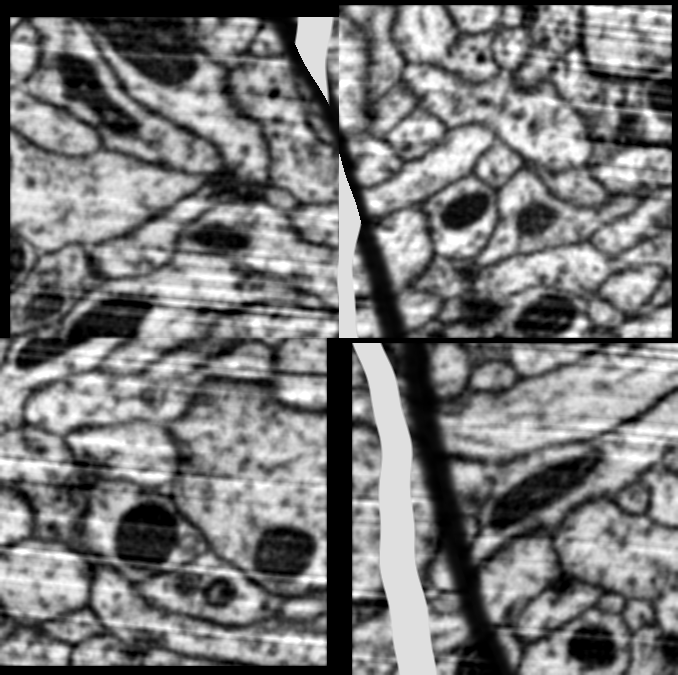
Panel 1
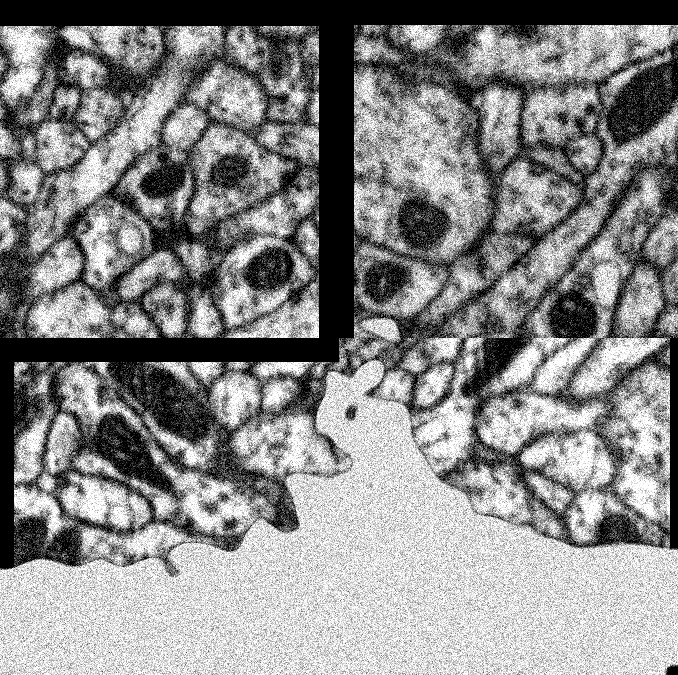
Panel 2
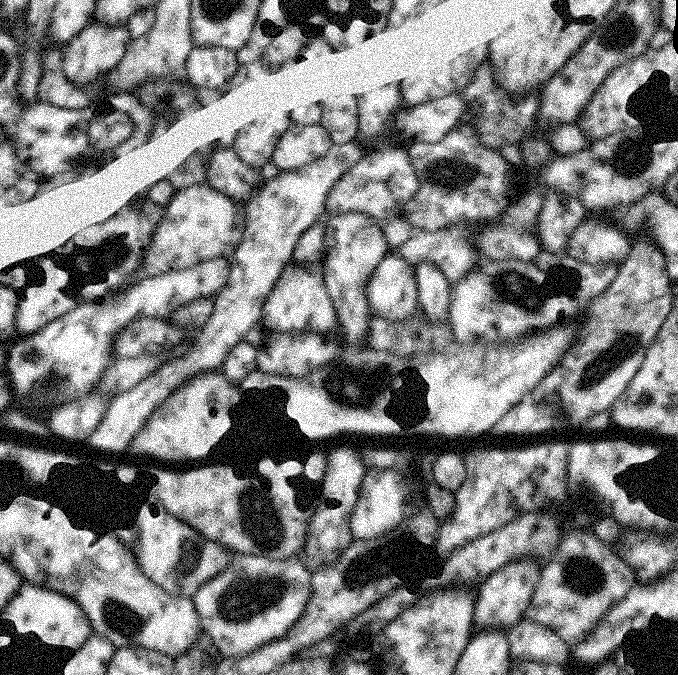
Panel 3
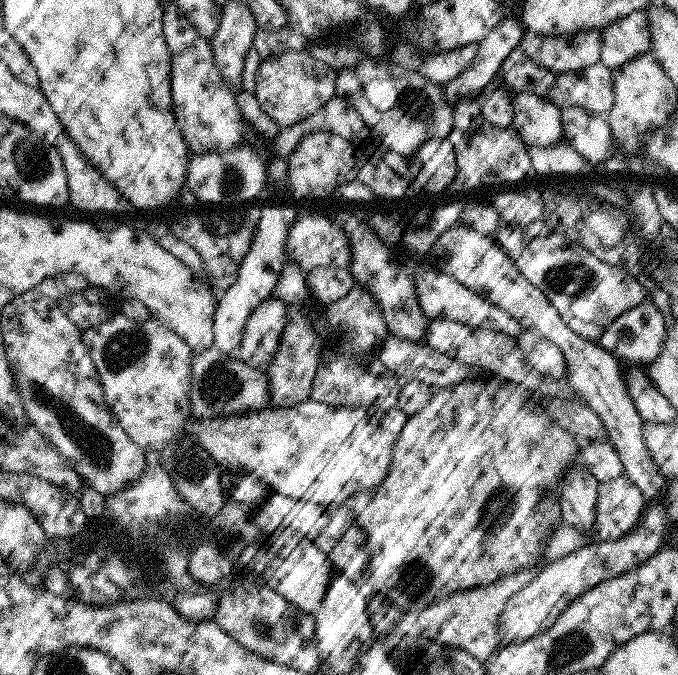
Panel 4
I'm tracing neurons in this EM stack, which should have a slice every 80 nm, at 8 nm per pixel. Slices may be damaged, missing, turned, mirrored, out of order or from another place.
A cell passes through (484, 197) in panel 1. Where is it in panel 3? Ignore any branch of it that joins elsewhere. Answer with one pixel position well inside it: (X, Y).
(380, 183)

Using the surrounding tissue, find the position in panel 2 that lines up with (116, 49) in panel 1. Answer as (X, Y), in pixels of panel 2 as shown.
(152, 418)

